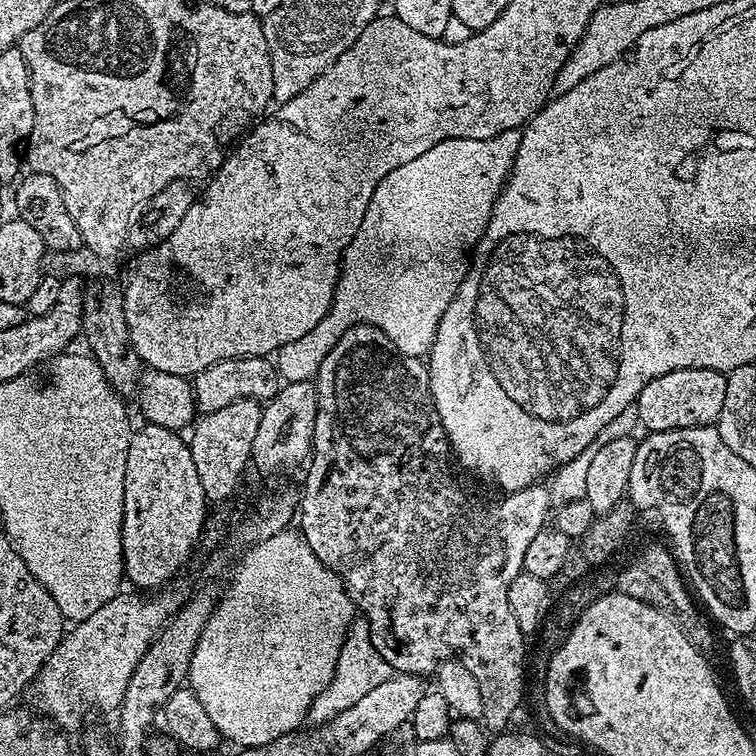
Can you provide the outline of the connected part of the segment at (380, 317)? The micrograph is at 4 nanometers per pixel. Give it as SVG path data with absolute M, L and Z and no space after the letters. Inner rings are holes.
M511 128L494 138L481 136L473 140L443 140L438 142L438 146L430 146L430 150L426 150L426 154L418 154L418 158L406 162L403 166L398 166L398 170L390 170L390 174L386 174L386 178L382 178L382 182L378 182L378 186L374 186L374 194L370 198L370 206L366 206L362 226L358 226L358 234L354 234L354 238L348 244L348 249L345 250L342 257L340 281L336 284L336 293L326 318L322 318L322 322L318 322L318 326L314 326L314 330L310 330L310 334L302 334L302 338L298 338L298 342L286 342L286 346L282 346L274 353L274 363L276 371L280 373L281 381L315 381L316 375L318 377L321 375L324 360L330 354L330 350L334 350L334 346L340 341L342 334L346 334L346 330L350 330L356 324L372 324L376 328L380 328L386 334L386 338L390 338L390 342L394 342L396 351L402 356L422 356L422 328L436 328L436 319L438 319L440 312L444 312L446 298L450 298L451 292L454 291L454 284L458 282L458 278L461 277L461 273L470 262L476 244L482 238L482 234L490 222L494 202L500 197L500 190L508 178L508 173L512 170L512 163L518 154L518 146L520 145L520 134L521 129Z

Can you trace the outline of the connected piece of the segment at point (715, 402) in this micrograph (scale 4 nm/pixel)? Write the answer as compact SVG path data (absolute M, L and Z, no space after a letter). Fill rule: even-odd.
M683 368L646 382L635 402L639 427L648 432L669 432L679 428L707 428L715 425L722 414L722 402L726 402L727 381L727 375L718 370Z

